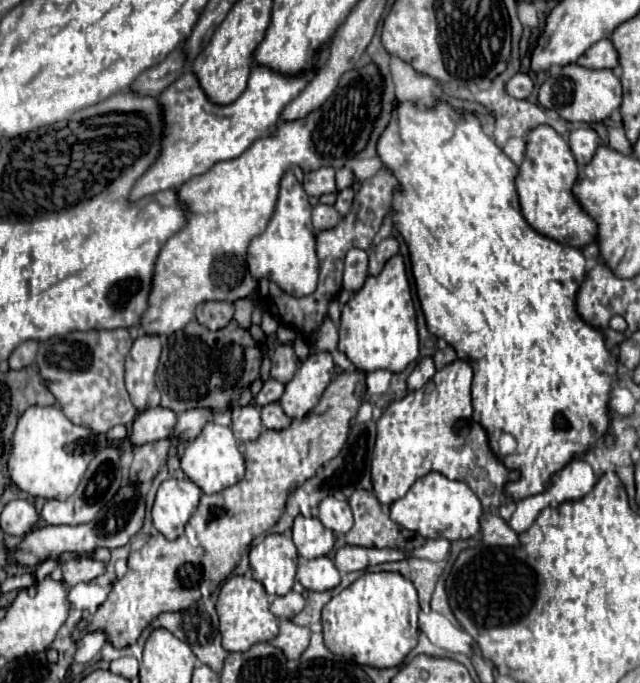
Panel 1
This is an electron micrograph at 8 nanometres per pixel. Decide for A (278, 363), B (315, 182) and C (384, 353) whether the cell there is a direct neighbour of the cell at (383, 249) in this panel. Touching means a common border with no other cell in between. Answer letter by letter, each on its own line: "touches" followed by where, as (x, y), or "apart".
A: apart
B: apart
C: touches (383, 265)

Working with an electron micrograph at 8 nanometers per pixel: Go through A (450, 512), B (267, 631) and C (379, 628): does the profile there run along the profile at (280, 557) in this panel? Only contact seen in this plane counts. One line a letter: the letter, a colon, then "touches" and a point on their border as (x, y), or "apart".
A: apart
B: touches (261, 584)
C: apart

